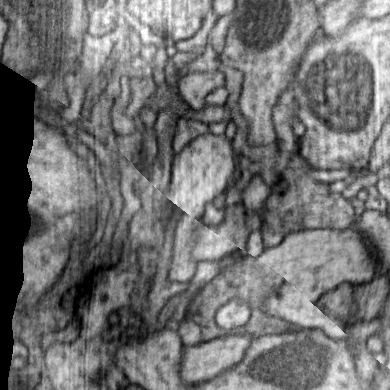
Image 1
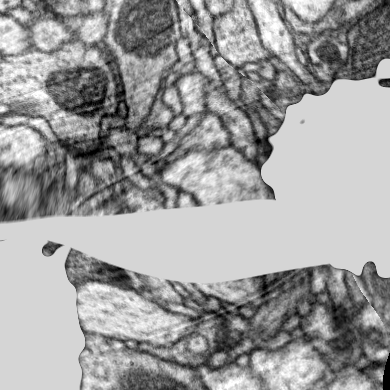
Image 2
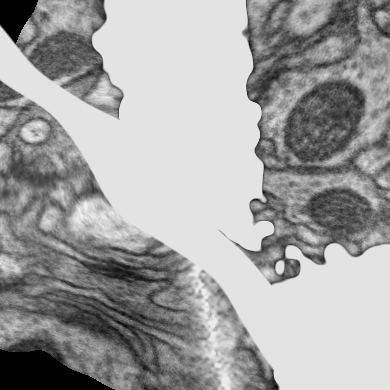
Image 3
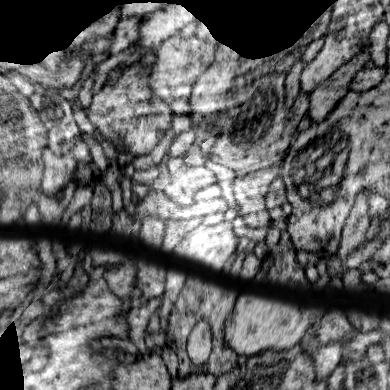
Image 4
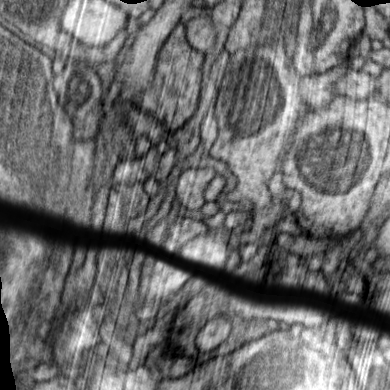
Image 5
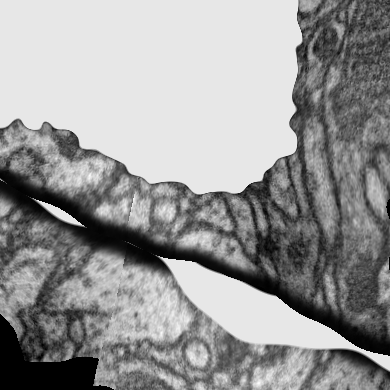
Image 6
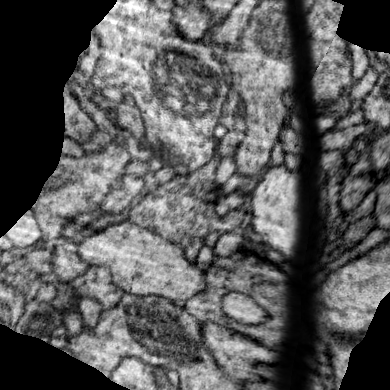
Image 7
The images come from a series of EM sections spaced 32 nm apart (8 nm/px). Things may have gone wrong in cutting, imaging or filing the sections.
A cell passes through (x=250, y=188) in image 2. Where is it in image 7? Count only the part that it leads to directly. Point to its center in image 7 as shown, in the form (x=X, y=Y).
(x=285, y=213)

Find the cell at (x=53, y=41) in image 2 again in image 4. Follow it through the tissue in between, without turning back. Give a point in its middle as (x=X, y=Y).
(x=366, y=79)

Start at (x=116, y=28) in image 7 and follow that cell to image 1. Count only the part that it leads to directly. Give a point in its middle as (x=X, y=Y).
(x=342, y=129)

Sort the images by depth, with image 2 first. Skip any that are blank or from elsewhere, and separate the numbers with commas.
2, 6, 5, 3, 1, 4, 7

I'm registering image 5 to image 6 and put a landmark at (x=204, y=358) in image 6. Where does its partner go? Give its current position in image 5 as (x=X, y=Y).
(x=204, y=340)

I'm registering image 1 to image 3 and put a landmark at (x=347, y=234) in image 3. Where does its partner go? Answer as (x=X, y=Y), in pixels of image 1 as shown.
(x=241, y=4)

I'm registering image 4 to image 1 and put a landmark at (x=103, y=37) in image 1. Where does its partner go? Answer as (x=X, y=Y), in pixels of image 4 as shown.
(x=66, y=155)

